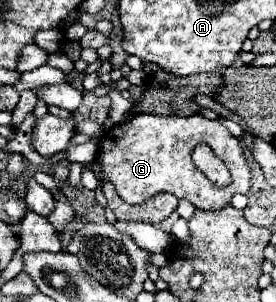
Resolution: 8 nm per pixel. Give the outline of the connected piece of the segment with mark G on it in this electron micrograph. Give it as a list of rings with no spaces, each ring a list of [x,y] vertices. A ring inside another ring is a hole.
[[[136,114],[130,120],[116,124],[110,132],[104,132],[98,150],[98,160],[104,168],[104,180],[116,186],[120,198],[128,204],[142,204],[160,192],[168,192],[176,198],[190,200],[196,208],[218,210],[230,202],[234,194],[246,194],[250,190],[250,168],[244,158],[244,148],[216,120],[192,116],[154,116]],[[206,142],[214,154],[226,164],[232,174],[230,186],[216,186],[194,166],[190,154],[196,144]]]

